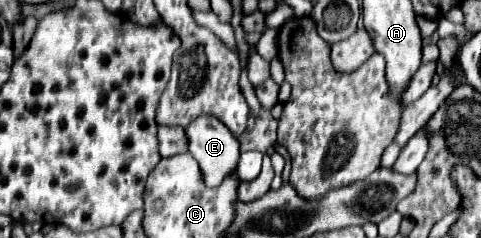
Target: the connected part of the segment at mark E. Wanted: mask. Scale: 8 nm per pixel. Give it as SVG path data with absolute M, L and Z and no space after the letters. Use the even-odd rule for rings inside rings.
M211 114L197 116L195 122L191 122L185 128L185 134L187 134L187 144L189 144L189 154L199 162L205 184L209 188L219 186L223 182L223 178L237 168L237 162L239 162L239 142L237 142L237 138L227 130L227 126L223 126L223 122L219 122Z

